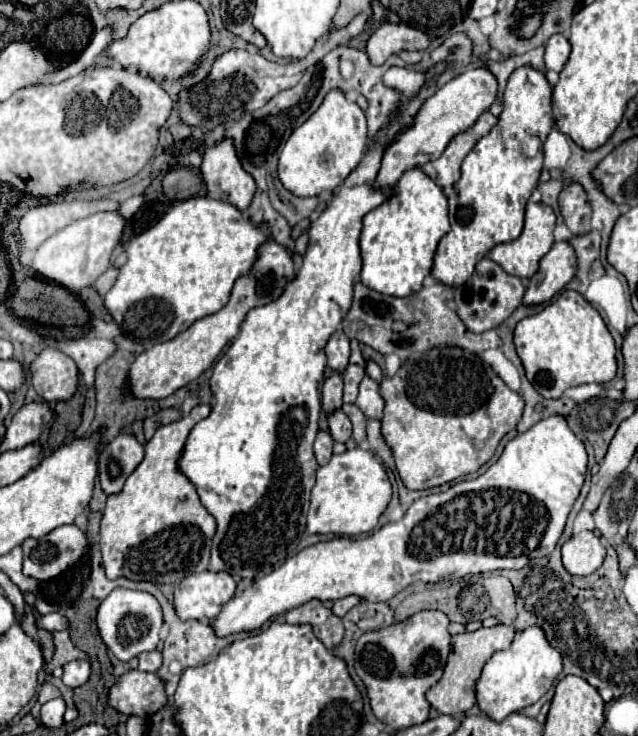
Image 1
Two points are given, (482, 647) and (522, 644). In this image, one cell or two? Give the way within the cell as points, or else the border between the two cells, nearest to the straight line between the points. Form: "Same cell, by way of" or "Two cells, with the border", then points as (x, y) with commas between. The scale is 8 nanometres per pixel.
Two cells, with the border (475, 709), (475, 685), (480, 677), (483, 665), (493, 653), (508, 649), (515, 638), (516, 632)

